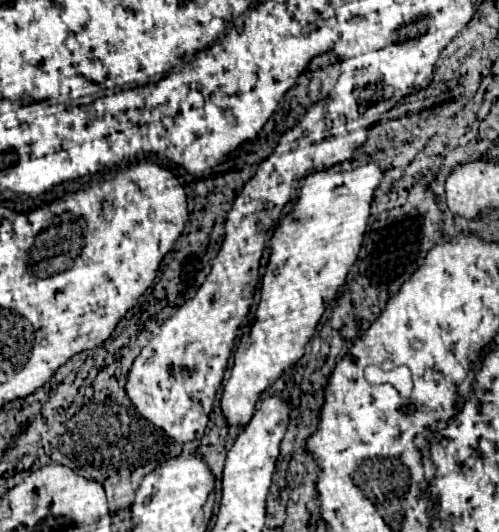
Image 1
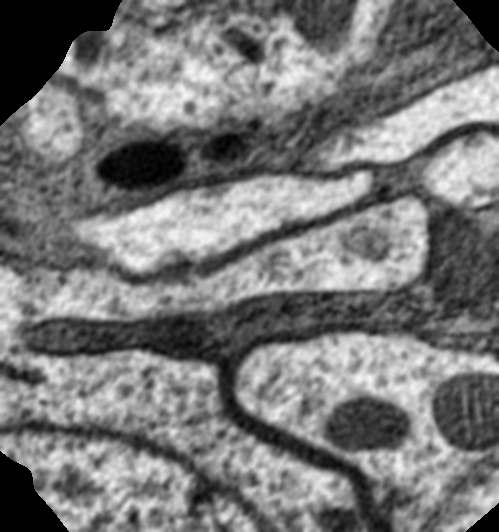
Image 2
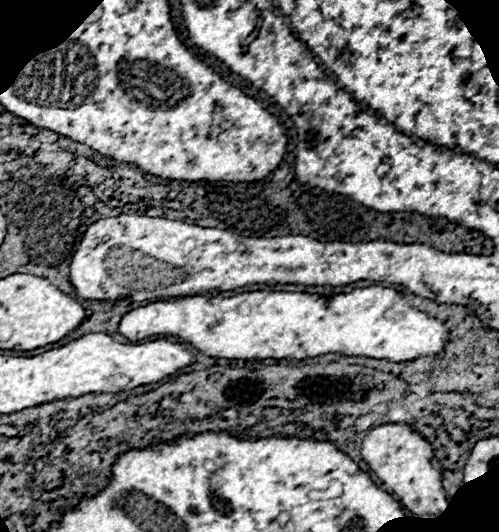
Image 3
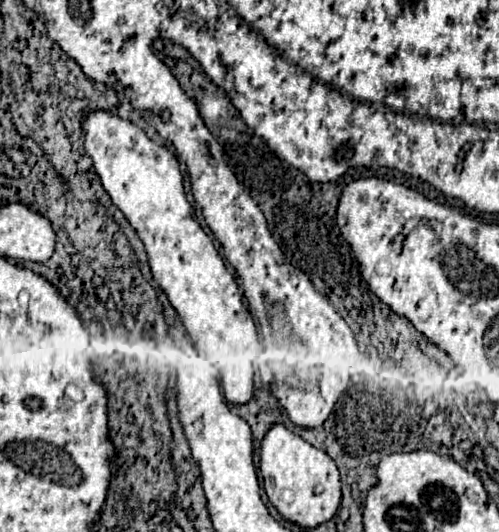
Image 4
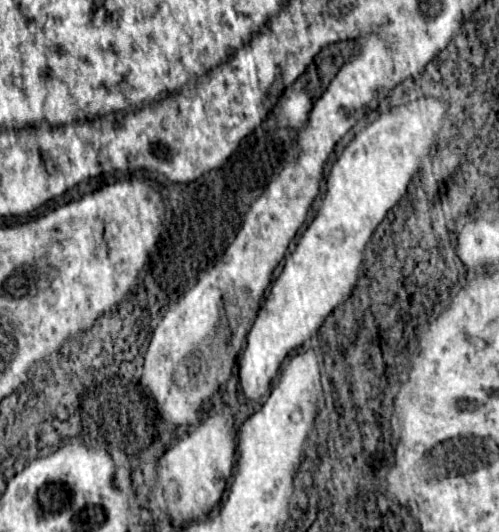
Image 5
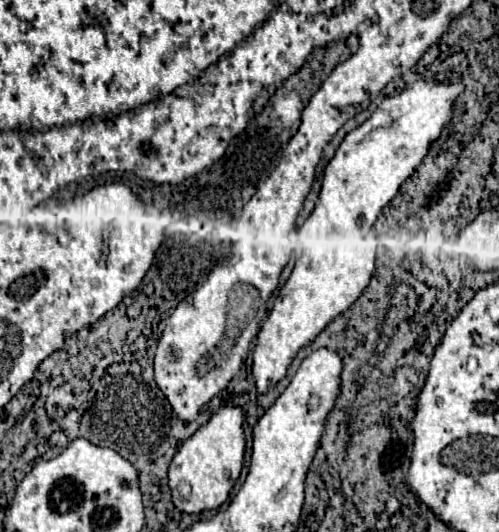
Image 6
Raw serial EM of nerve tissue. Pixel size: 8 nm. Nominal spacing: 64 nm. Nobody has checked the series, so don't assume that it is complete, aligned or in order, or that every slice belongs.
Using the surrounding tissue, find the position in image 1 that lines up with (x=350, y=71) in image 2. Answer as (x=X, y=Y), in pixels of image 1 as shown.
(x=333, y=469)

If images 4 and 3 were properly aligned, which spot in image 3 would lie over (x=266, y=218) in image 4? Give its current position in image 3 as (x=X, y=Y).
(x=288, y=236)

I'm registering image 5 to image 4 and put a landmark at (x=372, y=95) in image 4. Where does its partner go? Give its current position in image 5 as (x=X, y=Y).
(x=135, y=95)

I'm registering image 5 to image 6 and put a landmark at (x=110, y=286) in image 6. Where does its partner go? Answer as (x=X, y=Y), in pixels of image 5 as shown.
(x=101, y=285)

